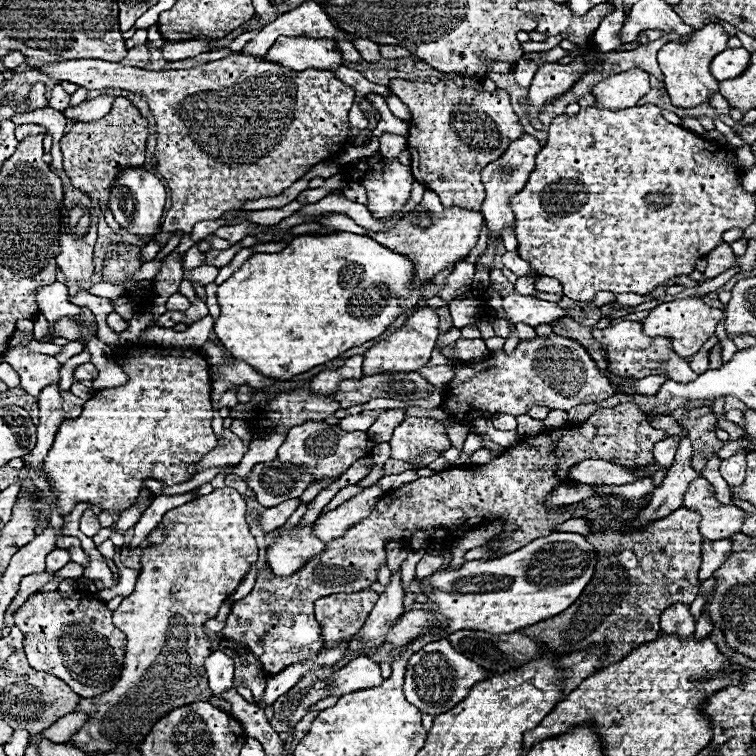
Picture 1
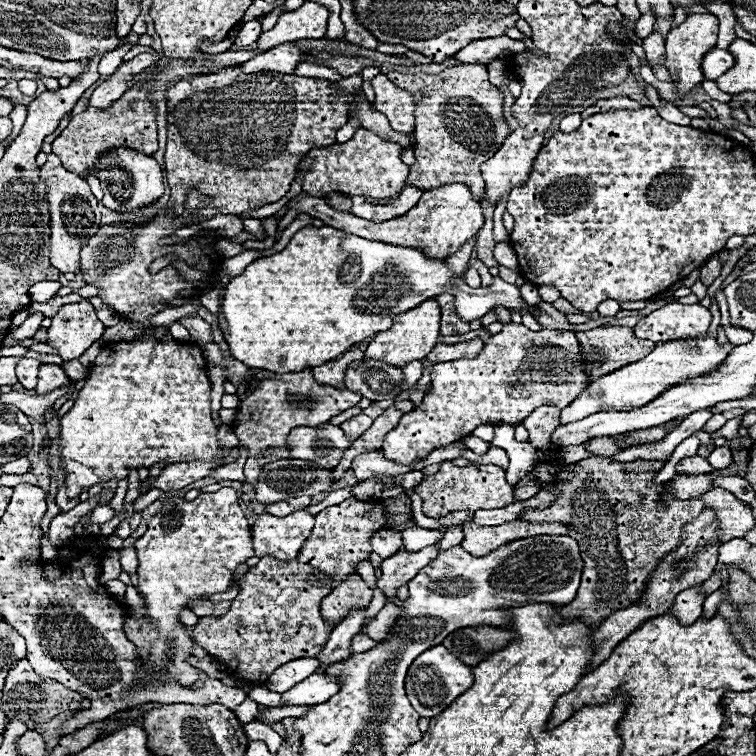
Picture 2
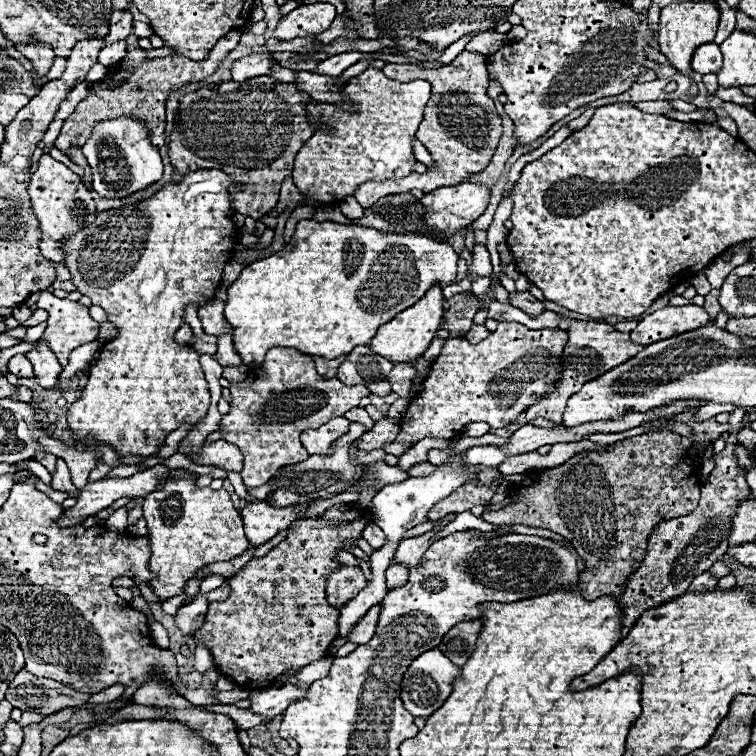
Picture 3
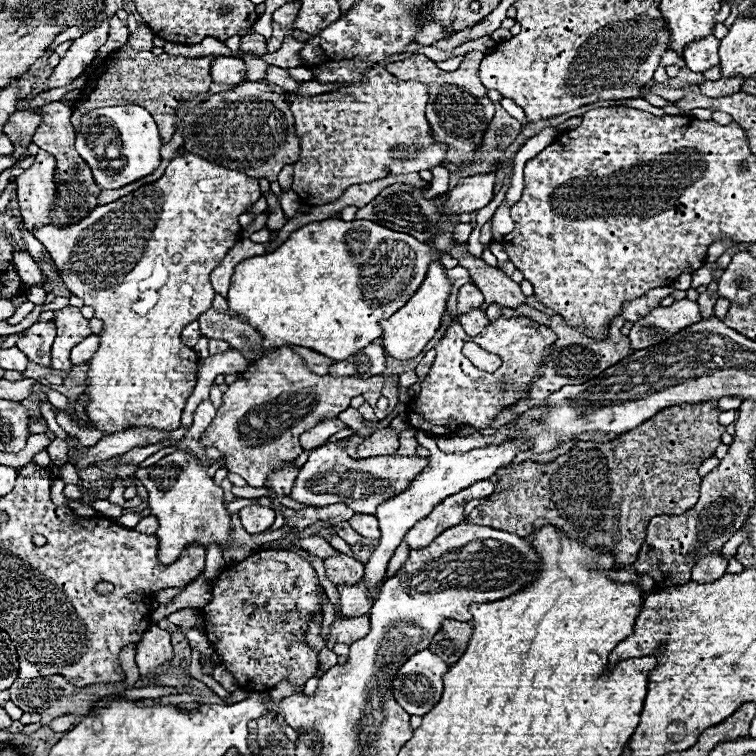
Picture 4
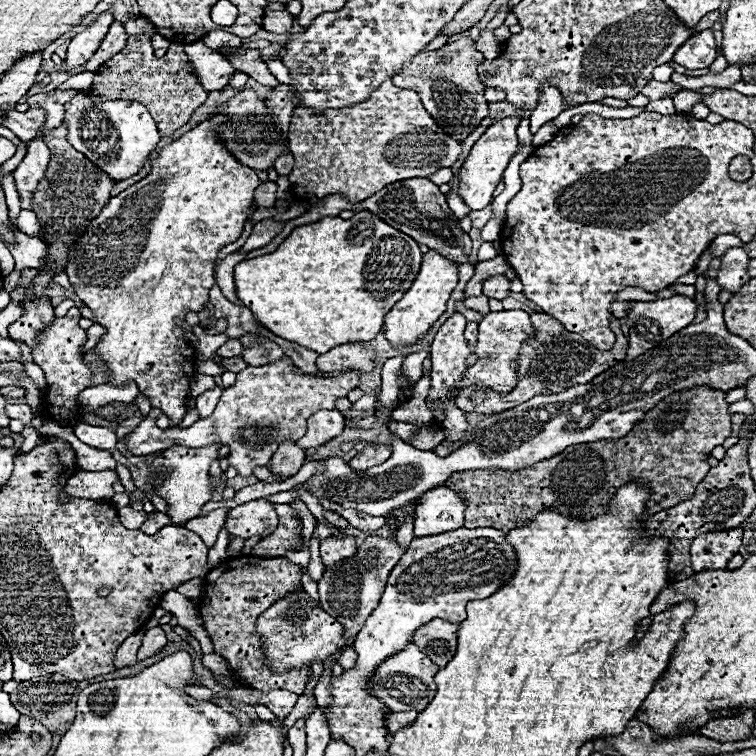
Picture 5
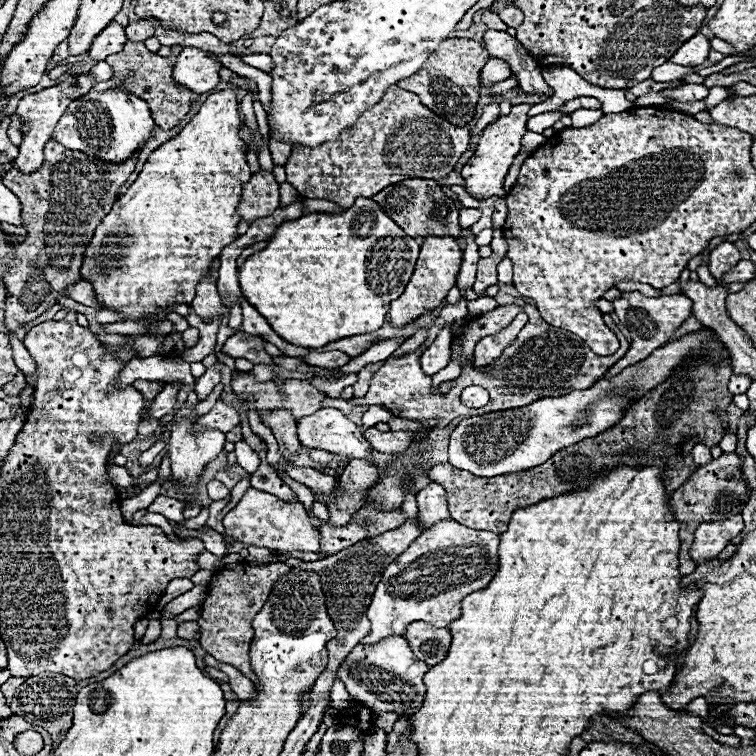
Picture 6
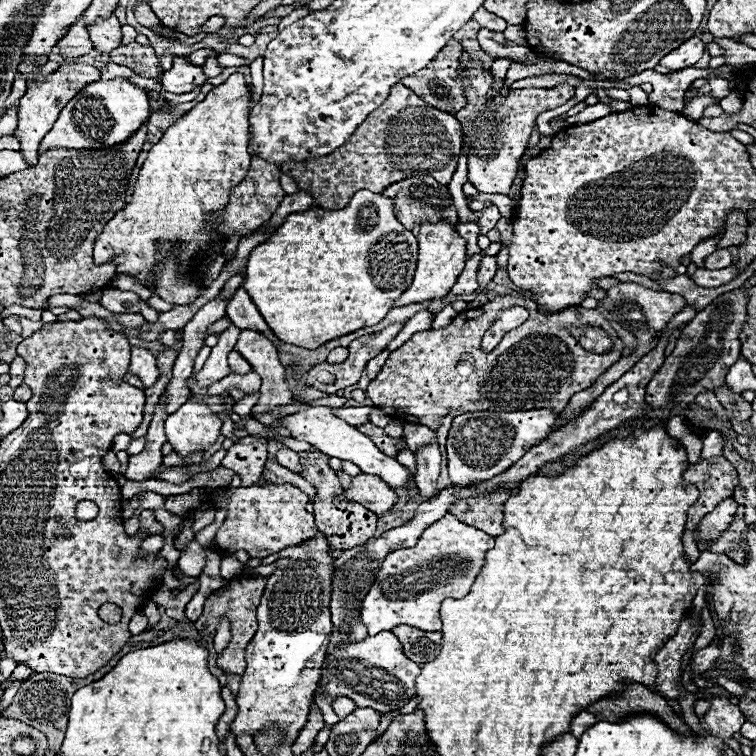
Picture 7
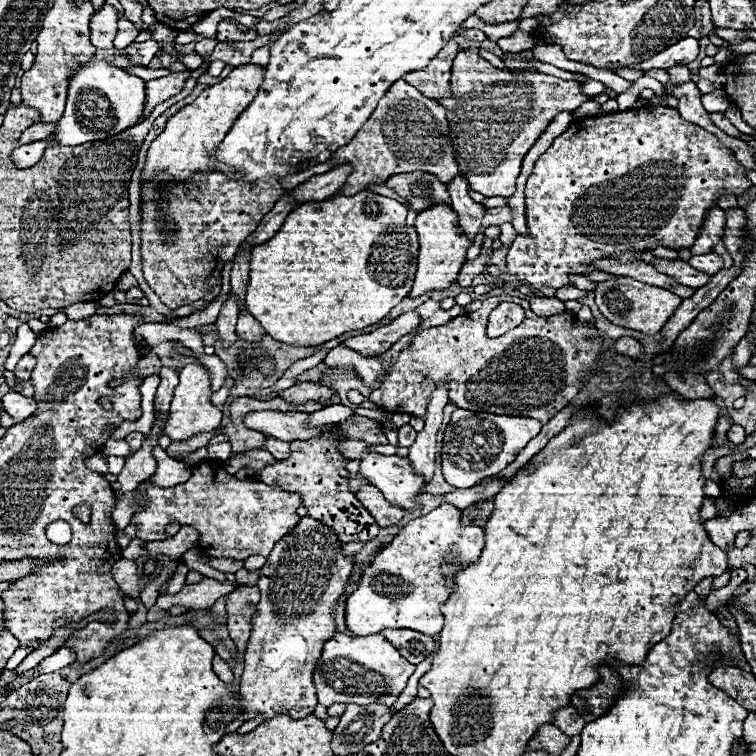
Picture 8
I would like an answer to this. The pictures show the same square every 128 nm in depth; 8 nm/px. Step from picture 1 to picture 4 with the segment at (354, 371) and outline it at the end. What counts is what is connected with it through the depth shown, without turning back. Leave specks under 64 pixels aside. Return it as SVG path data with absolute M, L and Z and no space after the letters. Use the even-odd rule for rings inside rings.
M296 346L294 350L298 350L298 354L304 358L306 366L308 366L312 372L320 374L320 376L326 376L326 374L328 374L328 368L334 364L332 358L320 356L318 352L312 352L312 350L308 350L308 348L298 348L298 346Z

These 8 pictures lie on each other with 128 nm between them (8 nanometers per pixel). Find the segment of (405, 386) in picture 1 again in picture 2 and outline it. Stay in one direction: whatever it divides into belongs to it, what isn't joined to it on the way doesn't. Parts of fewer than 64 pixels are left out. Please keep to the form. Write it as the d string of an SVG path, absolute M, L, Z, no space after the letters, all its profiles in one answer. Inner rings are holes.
M378 360L354 362L346 372L346 388L372 402L394 400L402 392L402 382L402 368L394 368Z

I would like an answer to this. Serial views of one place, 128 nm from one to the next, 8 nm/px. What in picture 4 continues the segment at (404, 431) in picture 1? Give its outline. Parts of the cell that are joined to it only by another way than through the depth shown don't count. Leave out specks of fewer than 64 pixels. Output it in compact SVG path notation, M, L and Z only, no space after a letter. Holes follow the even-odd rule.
M498 318L494 322L488 324L486 332L482 336L470 338L464 334L462 326L454 320L446 338L440 340L440 344L436 346L436 360L428 372L428 376L422 380L422 390L420 394L412 400L410 408L408 408L408 422L412 428L420 430L420 432L430 432L430 434L452 434L456 432L462 424L466 426L476 426L476 428L488 428L494 418L506 410L508 406L514 406L518 400L526 398L530 386L536 382L538 378L538 368L544 360L544 350L548 346L552 346L552 342L556 342L556 332L552 332L548 326L542 326L530 318ZM466 342L476 342L480 348L498 354L502 360L502 366L496 372L484 372L478 370L464 354L462 354L462 346Z

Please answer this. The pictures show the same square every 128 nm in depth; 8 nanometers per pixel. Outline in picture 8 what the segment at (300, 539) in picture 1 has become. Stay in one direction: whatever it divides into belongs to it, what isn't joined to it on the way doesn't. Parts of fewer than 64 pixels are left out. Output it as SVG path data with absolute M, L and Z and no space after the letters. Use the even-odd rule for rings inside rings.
M216 460L196 464L192 468L192 478L184 484L172 488L144 488L144 484L146 482L142 482L138 490L148 504L132 518L132 524L138 526L136 536L148 542L164 540L166 526L172 520L178 520L182 526L194 526L200 532L200 548L216 550L216 554L208 554L212 558L246 560L254 554L268 556L272 546L288 536L300 522L300 516L296 514L302 504L300 494L252 478L238 480L226 474L222 462Z

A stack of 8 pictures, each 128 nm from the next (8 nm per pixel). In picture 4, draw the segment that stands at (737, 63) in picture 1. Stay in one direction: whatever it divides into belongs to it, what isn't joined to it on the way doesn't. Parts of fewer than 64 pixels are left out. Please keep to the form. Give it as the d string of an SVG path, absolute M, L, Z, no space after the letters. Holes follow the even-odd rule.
M706 36L702 40L696 40L684 48L684 62L686 68L692 72L706 72L712 66L720 64L718 60L718 40L714 36Z

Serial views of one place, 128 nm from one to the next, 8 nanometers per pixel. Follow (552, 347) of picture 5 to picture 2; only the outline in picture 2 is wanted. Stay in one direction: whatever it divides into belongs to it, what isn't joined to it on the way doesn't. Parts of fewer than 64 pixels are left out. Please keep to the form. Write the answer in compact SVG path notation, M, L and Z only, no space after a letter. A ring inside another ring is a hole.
M600 326L600 328L592 328L586 332L576 332L576 336L580 338L580 346L582 346L582 354L584 354L584 366L588 366L588 376L590 378L600 378L604 374L610 374L626 364L638 362L640 358L648 356L656 344L636 338L634 330L628 326ZM540 406L528 418L524 418L522 424L530 432L528 442L534 448L542 448L542 446L550 444L552 430L560 424L560 408L556 408L556 406Z

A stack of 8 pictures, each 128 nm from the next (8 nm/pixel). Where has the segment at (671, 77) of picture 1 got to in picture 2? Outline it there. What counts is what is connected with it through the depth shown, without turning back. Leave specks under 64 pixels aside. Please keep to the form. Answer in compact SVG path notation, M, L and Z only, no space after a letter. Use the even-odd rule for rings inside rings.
M690 14L684 24L678 28L672 28L666 38L666 54L664 54L664 66L668 68L672 80L676 82L674 94L684 96L692 94L698 84L704 82L704 74L700 70L700 58L716 48L718 42L718 20L714 14Z

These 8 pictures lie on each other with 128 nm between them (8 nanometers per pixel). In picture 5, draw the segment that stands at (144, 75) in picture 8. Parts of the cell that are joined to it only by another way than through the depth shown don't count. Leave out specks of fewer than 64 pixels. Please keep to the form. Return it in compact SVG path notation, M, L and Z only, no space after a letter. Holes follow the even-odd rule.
M80 72L80 74L74 74L70 76L66 82L62 82L56 90L88 90L88 86L92 84L92 78L94 78L96 72Z

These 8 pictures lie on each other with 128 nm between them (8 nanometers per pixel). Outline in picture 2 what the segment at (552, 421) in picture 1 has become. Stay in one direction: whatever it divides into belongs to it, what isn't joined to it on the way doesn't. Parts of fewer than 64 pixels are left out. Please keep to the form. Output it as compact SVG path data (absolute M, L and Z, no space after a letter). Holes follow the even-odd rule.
M712 336L694 338L694 340L686 340L686 342L658 344L652 350L652 354L648 354L640 362L622 366L620 370L598 378L592 386L588 386L588 390L582 394L582 398L576 398L576 402L572 402L570 406L566 406L562 410L560 420L568 424L568 422L576 422L580 418L586 418L588 414L596 414L596 412L608 412L608 410L626 412L630 408L644 406L644 402L658 398L664 390L668 390L668 386L674 386L676 382L684 382L688 378L696 378L696 374L708 374L708 370L714 370L716 366L720 366L720 362L730 354L730 350L732 350L730 344L718 346L716 338L712 338Z

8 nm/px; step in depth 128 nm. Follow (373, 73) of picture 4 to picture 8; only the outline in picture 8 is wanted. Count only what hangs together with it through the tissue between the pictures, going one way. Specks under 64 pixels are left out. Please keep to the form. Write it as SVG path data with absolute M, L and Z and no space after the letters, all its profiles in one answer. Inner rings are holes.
M398 80L378 102L376 110L356 132L352 142L330 156L334 166L352 164L352 174L346 180L350 188L346 188L344 184L344 188L340 188L334 196L354 196L374 182L386 182L394 174L416 170L426 170L440 182L448 184L458 174L452 138L448 134L450 128L446 120L446 108L424 98L414 86L408 86L404 80Z

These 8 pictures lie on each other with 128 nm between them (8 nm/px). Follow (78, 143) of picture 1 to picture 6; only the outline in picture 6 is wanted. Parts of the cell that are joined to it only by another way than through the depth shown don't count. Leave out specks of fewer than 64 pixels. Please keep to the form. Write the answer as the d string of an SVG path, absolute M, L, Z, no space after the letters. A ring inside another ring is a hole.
M126 42L124 50L120 54L112 54L106 58L106 62L112 66L112 70L116 70L112 76L116 80L114 90L122 90L128 94L136 94L138 98L144 98L150 106L154 124L162 130L170 130L170 128L178 126L198 98L196 92L188 90L186 86L178 86L172 78L174 62L176 62L180 50L182 50L182 46L172 46L172 54L168 58L162 58L162 56L150 52L144 46L144 42Z

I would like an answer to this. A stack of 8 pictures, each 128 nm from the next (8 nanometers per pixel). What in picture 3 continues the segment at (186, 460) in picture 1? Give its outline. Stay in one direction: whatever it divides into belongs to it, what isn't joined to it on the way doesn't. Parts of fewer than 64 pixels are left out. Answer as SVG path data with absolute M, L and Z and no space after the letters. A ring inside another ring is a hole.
M196 170L196 172L188 172L184 174L184 180L180 184L166 184L156 196L140 202L138 206L124 206L124 208L116 208L116 210L106 210L100 212L96 216L96 220L82 228L78 234L66 238L62 242L62 248L66 250L66 268L72 274L72 282L76 284L76 288L88 296L92 300L92 304L104 308L110 316L108 320L120 330L120 334L106 342L98 360L90 366L88 370L88 382L82 390L82 396L70 406L68 410L68 428L72 432L72 438L76 442L76 450L92 450L98 454L100 446L110 446L112 450L116 450L120 456L154 456L158 452L158 446L164 444L166 436L170 432L174 432L176 428L180 428L182 424L190 424L190 430L198 424L198 420L202 420L208 412L208 402L210 402L210 392L208 392L208 384L204 380L202 368L200 368L200 354L192 348L192 346L180 346L174 342L174 332L184 324L182 322L182 314L186 310L186 306L190 302L196 302L200 306L204 306L206 302L210 302L216 294L216 288L220 286L220 278L222 278L222 268L224 264L230 260L232 248L236 244L236 236L238 230L232 222L232 206L230 206L230 194L228 194L228 186L232 186L232 178L220 170ZM92 436L92 444L86 444L84 440ZM206 440L202 448L188 458L200 466L216 466L230 472L240 472L240 468L244 466L244 456L240 454L240 450L234 448L230 442L222 442L222 440L218 442Z

